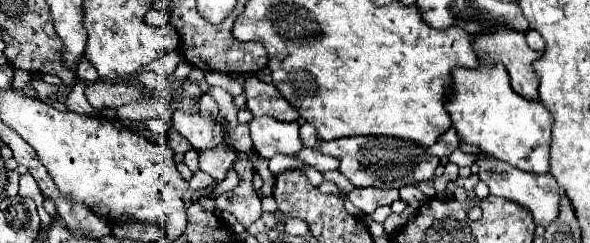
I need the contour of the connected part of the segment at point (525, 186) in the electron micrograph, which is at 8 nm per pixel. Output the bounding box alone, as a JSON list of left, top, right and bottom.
[478,159,560,227]

